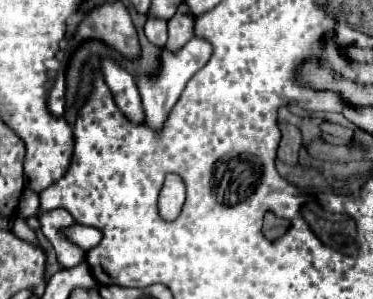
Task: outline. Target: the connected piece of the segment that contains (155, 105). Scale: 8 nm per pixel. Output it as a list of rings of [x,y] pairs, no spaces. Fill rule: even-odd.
[[[192,37],[182,49],[178,49],[176,53],[170,53],[166,47],[160,49],[162,51],[162,71],[158,71],[158,79],[146,79],[144,77],[136,77],[136,85],[142,97],[142,105],[144,105],[144,113],[146,113],[146,123],[150,127],[162,127],[162,123],[166,121],[166,115],[170,113],[170,109],[174,107],[174,103],[178,101],[182,89],[186,87],[188,79],[204,67],[204,63],[210,59],[210,43]]]

